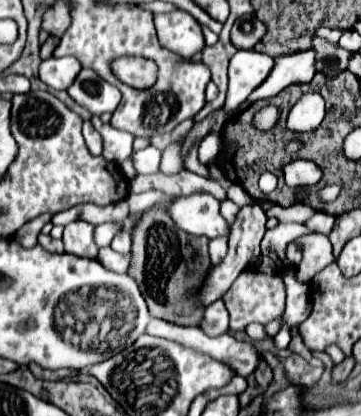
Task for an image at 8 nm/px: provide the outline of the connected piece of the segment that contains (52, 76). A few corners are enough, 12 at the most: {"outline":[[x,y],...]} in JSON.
{"outline":[[49,57],[39,79],[67,89],[81,65],[75,57]]}

